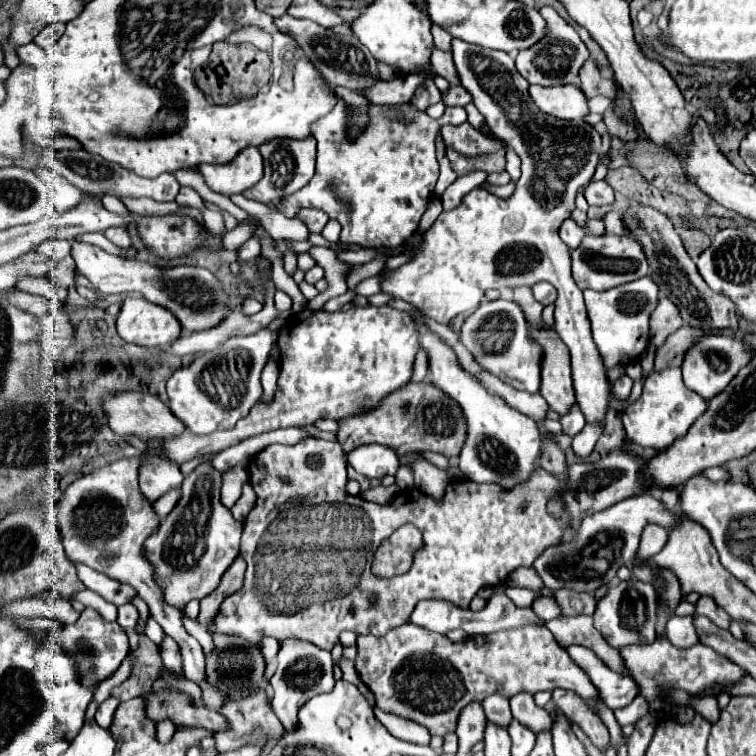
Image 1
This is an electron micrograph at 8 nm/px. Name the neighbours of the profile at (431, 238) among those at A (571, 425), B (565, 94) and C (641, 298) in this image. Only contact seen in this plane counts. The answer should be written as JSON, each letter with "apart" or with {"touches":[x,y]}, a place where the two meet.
{"A":{"touches":[581,412]},"B":{"touches":[544,112]},"C":{"touches":[591,331]}}

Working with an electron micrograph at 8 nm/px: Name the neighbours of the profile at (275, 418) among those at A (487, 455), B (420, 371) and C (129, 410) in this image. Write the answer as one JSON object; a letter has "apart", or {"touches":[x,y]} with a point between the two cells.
{"A":{"touches":[415,331]},"B":{"touches":[413,364]},"C":{"touches":[174,436]}}

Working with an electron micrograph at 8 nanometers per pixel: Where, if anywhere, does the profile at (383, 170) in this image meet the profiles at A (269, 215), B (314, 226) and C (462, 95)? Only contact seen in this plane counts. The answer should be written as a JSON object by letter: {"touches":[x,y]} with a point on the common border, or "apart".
{"A":{"touches":[283,214]},"B":{"touches":[314,208]},"C":{"touches":[454,106]}}

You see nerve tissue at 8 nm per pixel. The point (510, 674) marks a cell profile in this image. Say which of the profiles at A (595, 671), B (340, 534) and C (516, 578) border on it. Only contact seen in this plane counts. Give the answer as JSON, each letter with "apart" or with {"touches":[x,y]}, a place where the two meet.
{"A":{"touches":[583,671]},"B":{"touches":[384,633]},"C":"apart"}

